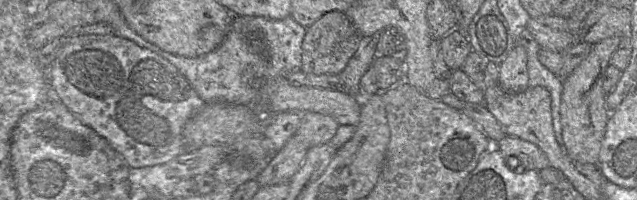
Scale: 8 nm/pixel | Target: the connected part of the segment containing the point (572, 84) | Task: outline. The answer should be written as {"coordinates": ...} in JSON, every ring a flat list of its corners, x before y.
{"coordinates":[[613,36,593,44,589,55,563,79,560,105,563,147,576,162,598,165,605,128,611,114,606,106,607,93,603,89,603,80,620,40,621,36]]}

